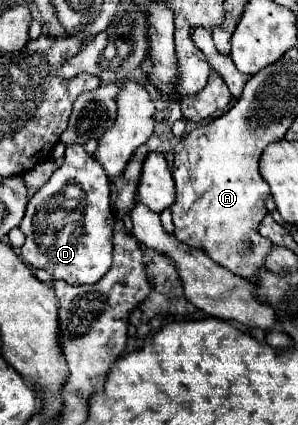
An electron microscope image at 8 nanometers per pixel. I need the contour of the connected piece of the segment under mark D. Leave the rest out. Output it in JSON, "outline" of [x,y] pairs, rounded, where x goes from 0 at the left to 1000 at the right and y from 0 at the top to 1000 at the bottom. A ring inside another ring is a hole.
{"outline":[[[262,336],[221,341],[215,384],[201,388],[201,398],[188,398],[174,407],[174,416],[161,421],[161,431],[148,440],[134,440],[134,449],[121,449],[94,473],[87,506],[67,525],[67,539],[87,553],[87,572],[74,576],[74,609],[87,624],[121,628],[121,633],[154,633],[174,642],[174,656],[215,656],[235,671],[322,666],[322,656],[336,656],[376,628],[383,525],[389,525],[389,515],[383,515],[383,501],[369,487],[369,426],[362,426],[349,393],[336,393],[336,384],[322,384],[322,374],[302,360],[289,360],[279,341]],[[221,435],[262,435],[282,449],[275,468],[228,473],[221,464],[201,464],[195,454]]]}

